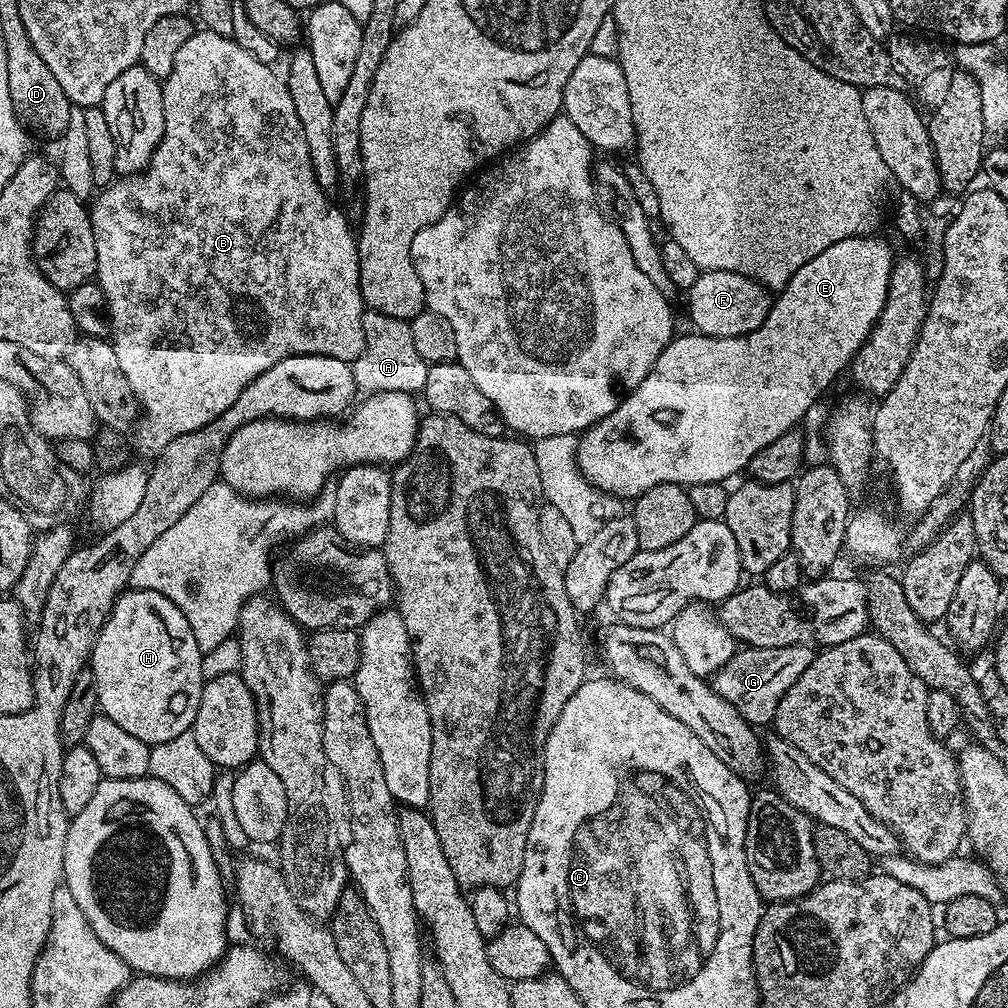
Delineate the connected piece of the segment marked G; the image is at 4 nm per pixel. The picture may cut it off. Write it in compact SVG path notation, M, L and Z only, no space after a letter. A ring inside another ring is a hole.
M795 644L794 646L778 646L777 648L749 648L741 647L711 677L710 687L717 692L738 714L749 724L761 726L771 725L776 718L778 702L782 702L782 694L802 678L802 670L810 666L813 649L806 644Z

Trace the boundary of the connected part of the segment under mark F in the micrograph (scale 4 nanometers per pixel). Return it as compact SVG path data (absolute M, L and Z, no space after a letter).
M710 270L700 272L697 281L686 291L688 316L697 333L714 338L734 338L750 334L766 322L772 309L773 297L769 289L757 280L730 270Z

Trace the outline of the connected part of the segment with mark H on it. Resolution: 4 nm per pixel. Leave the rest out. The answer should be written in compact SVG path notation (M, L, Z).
M145 588L126 590L114 602L91 654L90 667L96 679L99 711L149 746L178 738L193 727L198 714L206 681L202 672L203 658L190 622L186 622L186 614L182 614L170 598Z

